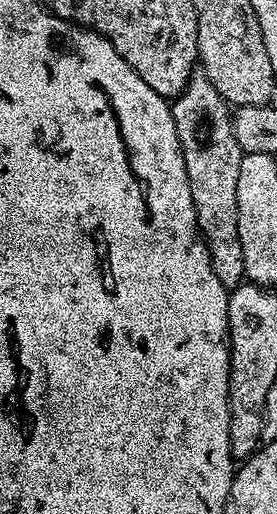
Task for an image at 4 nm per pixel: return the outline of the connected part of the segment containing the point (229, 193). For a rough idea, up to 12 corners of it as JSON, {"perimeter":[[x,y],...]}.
{"perimeter":[[203,73],[172,100],[209,264],[246,282],[237,224],[242,150]]}

